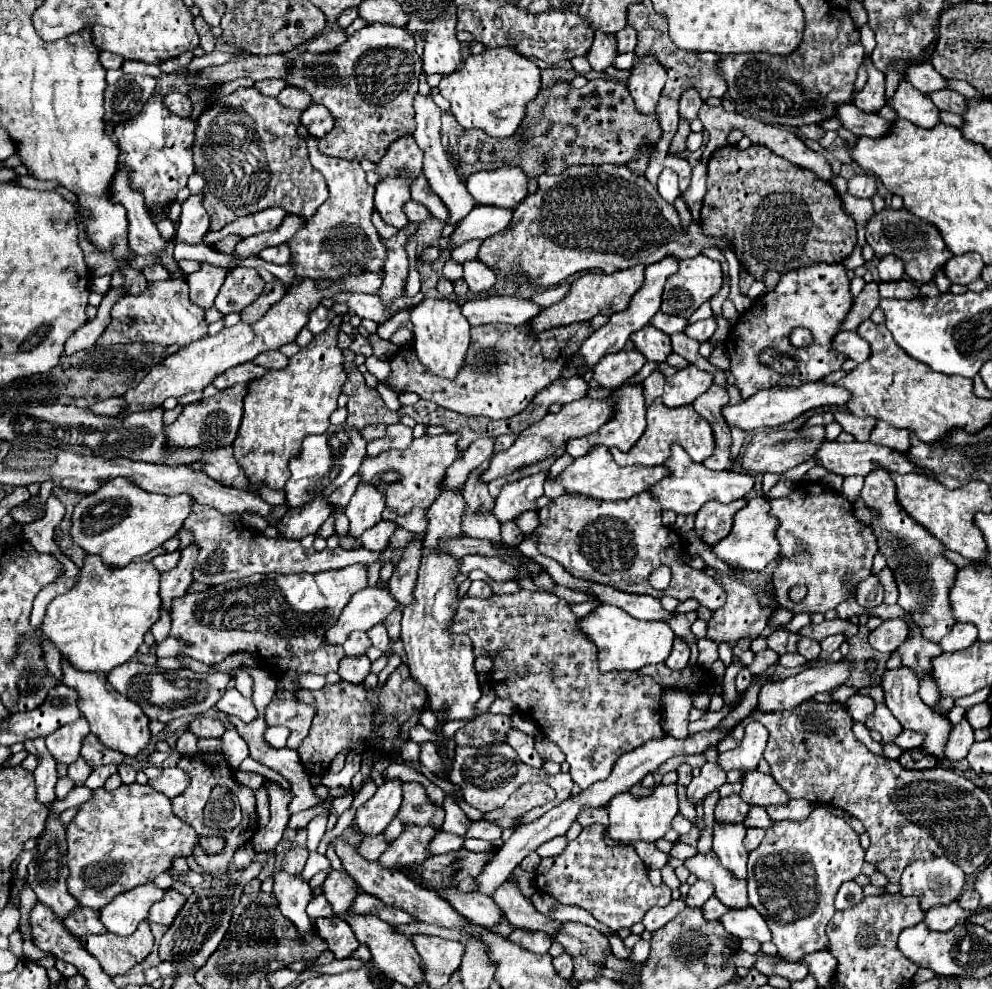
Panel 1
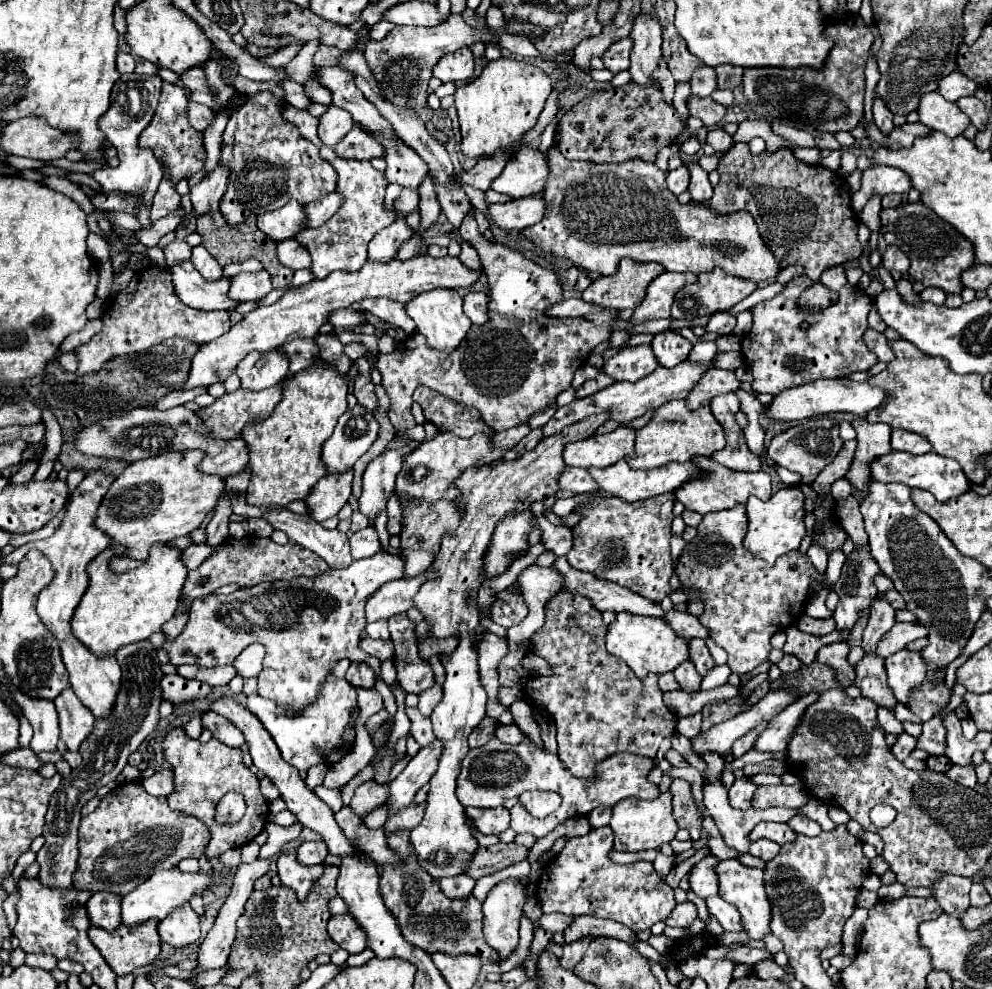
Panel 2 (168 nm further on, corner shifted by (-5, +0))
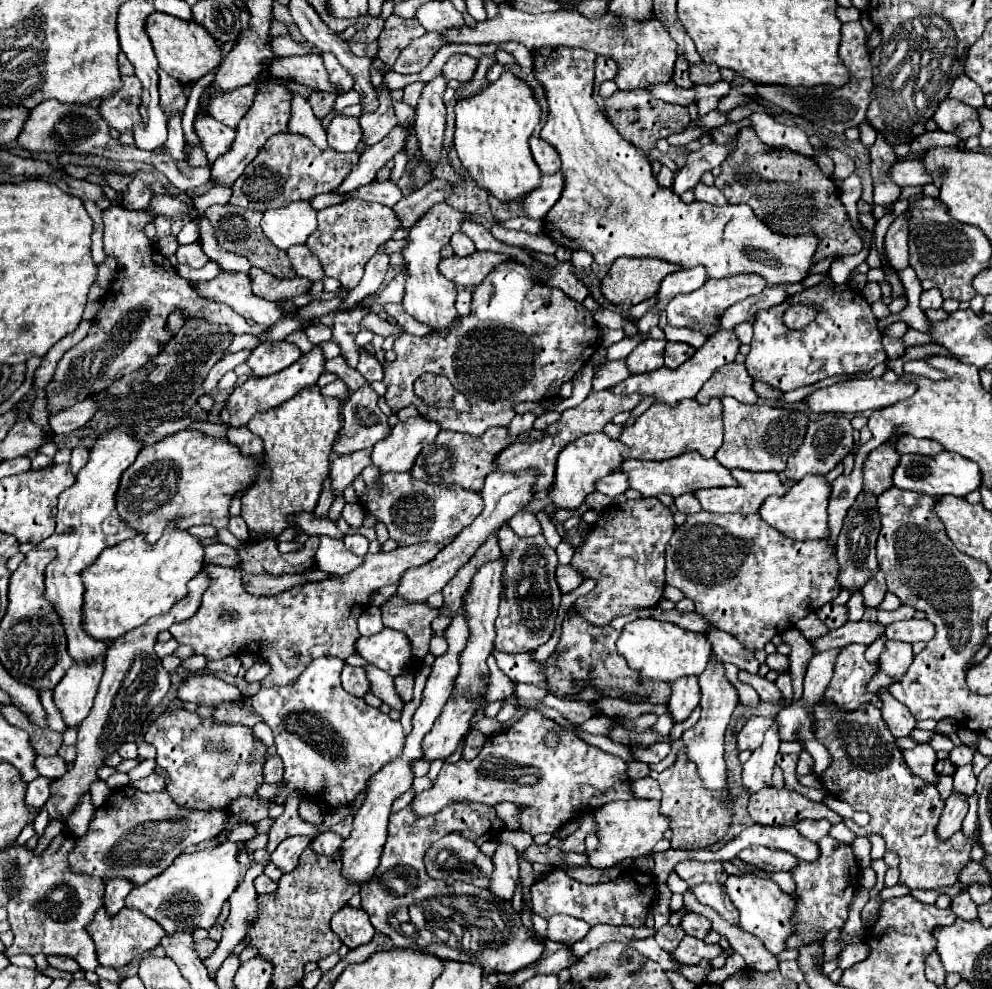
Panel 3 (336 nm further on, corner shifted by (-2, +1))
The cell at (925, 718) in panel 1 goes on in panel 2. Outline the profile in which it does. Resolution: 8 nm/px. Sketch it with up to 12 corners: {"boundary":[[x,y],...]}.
{"boundary":[[901,649],[885,659],[897,701],[923,681],[921,655]]}

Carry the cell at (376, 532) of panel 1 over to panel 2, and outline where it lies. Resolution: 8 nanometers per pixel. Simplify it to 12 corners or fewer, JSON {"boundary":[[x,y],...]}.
{"boundary":[[373,527],[351,533],[353,559],[365,559],[379,551]]}

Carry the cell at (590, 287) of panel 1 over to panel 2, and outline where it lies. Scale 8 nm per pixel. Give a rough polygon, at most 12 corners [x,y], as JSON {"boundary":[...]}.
{"boundary":[[619,261],[583,299],[609,309],[635,309],[661,265]]}

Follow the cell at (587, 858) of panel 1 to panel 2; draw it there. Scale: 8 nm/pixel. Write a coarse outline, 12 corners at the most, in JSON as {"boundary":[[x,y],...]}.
{"boundary":[[609,827],[569,839],[537,897],[557,911],[665,921],[673,889],[649,861],[613,863]]}

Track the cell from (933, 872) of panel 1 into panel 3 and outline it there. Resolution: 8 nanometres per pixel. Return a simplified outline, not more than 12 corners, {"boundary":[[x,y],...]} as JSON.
{"boundary":[[968,892],[952,896],[950,910],[962,920],[976,920]]}

